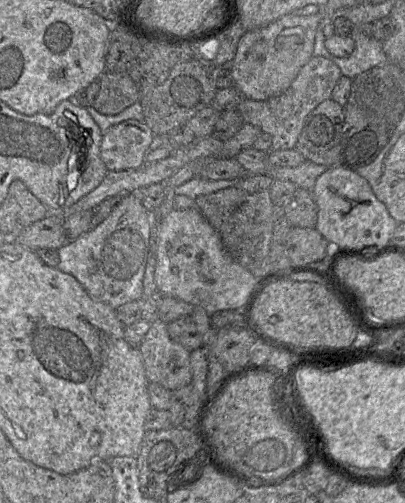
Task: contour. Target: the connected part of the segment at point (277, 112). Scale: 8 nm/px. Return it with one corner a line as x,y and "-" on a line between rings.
313,56
285,92
265,101
242,99
237,110
246,124
252,124
271,136
271,151
294,149
306,117
320,103
331,98
341,76
340,69
333,62

